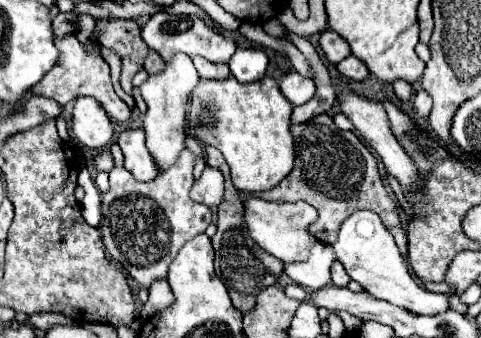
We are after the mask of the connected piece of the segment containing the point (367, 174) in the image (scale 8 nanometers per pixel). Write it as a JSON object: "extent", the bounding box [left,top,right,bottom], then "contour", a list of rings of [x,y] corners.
{"extent":[256,114,406,258],"contour":[[[320,114],[304,124],[294,124],[292,128],[292,136],[294,136],[294,152],[296,152],[296,160],[294,160],[294,168],[292,172],[272,190],[268,192],[260,192],[256,196],[262,196],[264,200],[282,200],[282,202],[298,202],[304,200],[308,204],[312,204],[318,210],[318,220],[309,227],[312,236],[325,244],[333,244],[337,240],[340,224],[356,210],[372,210],[380,216],[382,224],[388,228],[388,232],[394,236],[396,244],[400,244],[402,248],[402,256],[406,258],[406,234],[402,230],[400,224],[400,216],[398,216],[398,208],[394,204],[394,200],[388,196],[380,174],[378,174],[378,162],[372,156],[372,152],[358,140],[358,136],[350,130],[340,130],[334,120],[328,114]]]}

